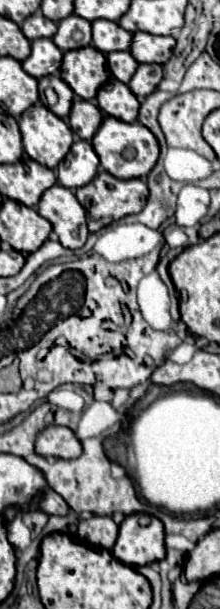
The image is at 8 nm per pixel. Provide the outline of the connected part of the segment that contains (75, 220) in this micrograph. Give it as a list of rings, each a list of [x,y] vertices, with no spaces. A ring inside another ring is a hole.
[[[53,185],[43,193],[37,211],[53,225],[53,231],[59,235],[59,243],[63,247],[79,249],[85,245],[89,235],[85,209],[71,189]]]

